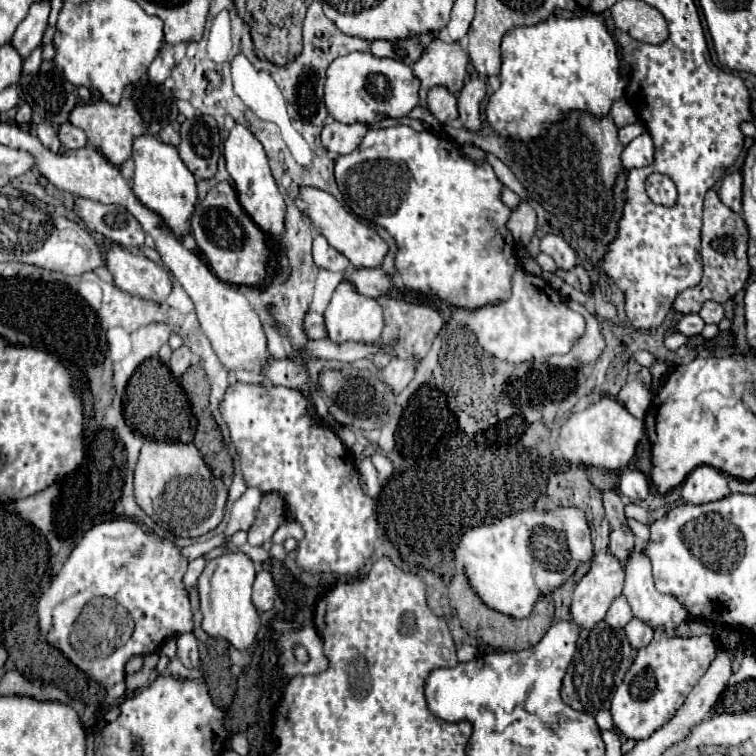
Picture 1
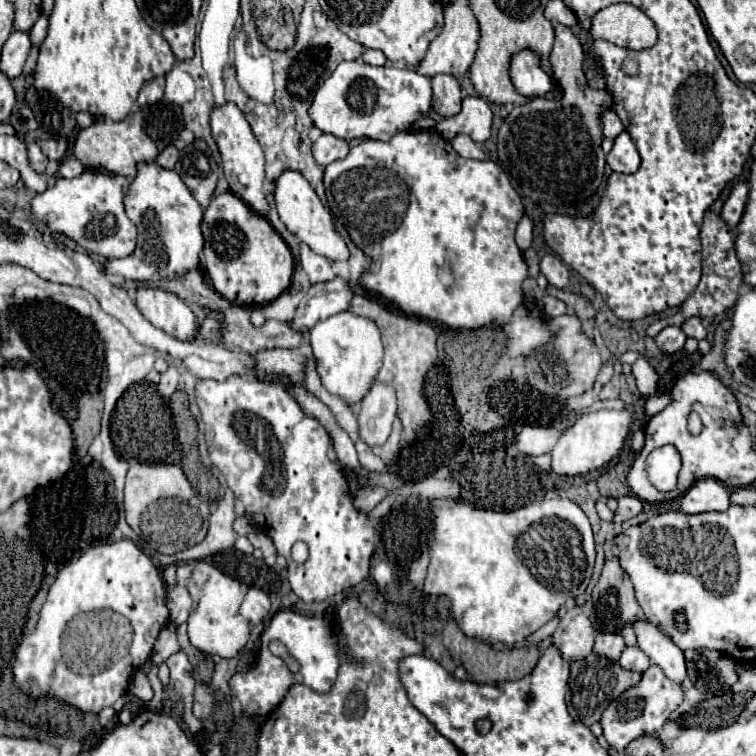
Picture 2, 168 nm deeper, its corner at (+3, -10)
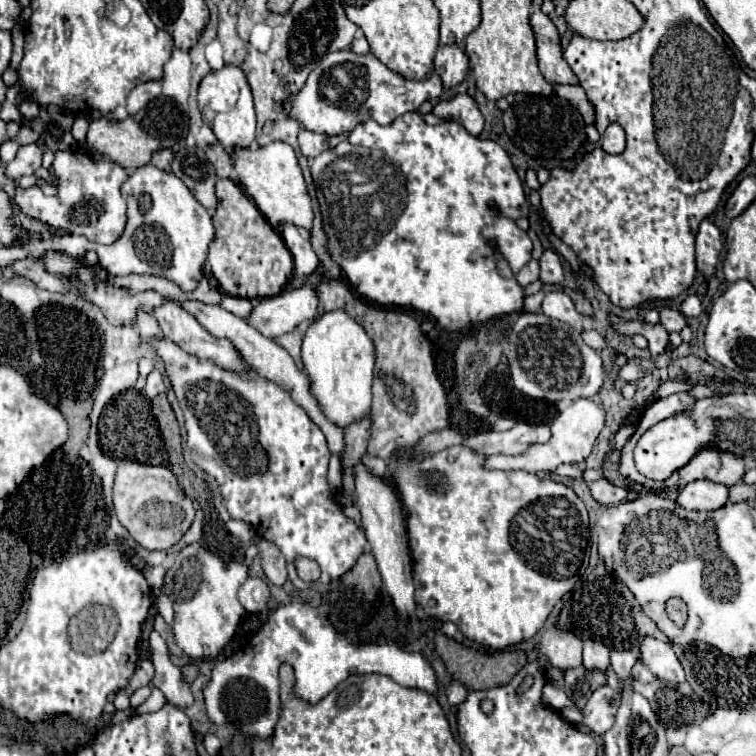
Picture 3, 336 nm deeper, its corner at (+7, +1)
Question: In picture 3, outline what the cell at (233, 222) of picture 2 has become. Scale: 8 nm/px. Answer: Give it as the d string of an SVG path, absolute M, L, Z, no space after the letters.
M217 180L215 190L217 190L217 198L219 198L219 204L213 212L215 238L209 244L209 256L207 256L207 264L209 264L215 280L229 296L239 296L239 298L277 296L293 274L293 256L289 256L285 242L281 240L279 232L273 230L273 226L267 222L267 218L259 212L257 204L241 190L239 184L235 184L233 180Z

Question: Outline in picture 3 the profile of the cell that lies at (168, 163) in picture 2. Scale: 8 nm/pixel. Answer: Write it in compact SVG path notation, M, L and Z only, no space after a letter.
M163 148L163 150L157 150L157 152L153 154L151 164L157 166L157 168L161 168L161 170L165 170L165 172L169 172L169 170L171 170L171 160L173 160L171 148Z

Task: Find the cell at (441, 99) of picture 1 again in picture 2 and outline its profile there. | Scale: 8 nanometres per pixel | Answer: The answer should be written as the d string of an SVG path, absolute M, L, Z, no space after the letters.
M435 75L433 83L433 109L441 117L451 117L461 111L461 87L453 75Z

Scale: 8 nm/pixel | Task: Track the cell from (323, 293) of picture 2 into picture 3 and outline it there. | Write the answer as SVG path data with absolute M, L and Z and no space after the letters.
M303 284L285 290L277 296L255 302L255 310L249 316L249 324L263 336L275 338L295 330L299 324L315 318L319 308L319 292L313 284Z

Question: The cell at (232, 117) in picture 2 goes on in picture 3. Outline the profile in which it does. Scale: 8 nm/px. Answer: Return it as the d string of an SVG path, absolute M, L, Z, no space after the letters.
M223 66L219 72L209 72L199 84L199 108L203 114L215 114L211 120L211 130L223 144L225 152L231 156L239 148L249 148L255 142L255 110L253 96L245 74L237 66Z

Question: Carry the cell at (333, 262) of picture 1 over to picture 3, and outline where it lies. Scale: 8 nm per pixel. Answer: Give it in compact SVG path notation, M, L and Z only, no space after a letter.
M287 224L287 228L283 230L283 240L293 256L297 276L309 276L319 268L321 260L311 248L310 234L307 230Z

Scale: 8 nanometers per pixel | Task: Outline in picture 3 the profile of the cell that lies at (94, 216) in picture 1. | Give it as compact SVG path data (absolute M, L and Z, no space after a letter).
M69 150L55 154L53 172L57 174L59 180L57 196L45 196L39 186L33 188L17 186L13 200L19 206L19 210L39 222L63 228L71 234L81 234L97 244L117 242L127 224L127 212L125 212L127 208L119 192L121 184L129 178L127 170L109 158L95 160L79 150Z

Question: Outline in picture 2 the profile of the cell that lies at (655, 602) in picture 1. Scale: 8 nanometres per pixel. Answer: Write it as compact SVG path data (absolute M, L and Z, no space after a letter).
M637 621L633 629L637 635L637 645L641 651L645 651L649 661L659 665L663 673L675 683L683 683L687 677L683 651L675 647L671 639L663 631L659 631L655 625L651 625L649 621Z

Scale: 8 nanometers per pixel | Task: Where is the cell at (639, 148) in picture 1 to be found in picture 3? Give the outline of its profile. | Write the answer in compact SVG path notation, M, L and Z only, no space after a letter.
M609 124L609 128L601 136L601 148L607 154L621 154L625 150L625 132L619 124Z

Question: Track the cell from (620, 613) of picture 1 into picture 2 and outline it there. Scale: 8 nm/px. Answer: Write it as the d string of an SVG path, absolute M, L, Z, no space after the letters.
M599 633L595 639L595 647L593 647L593 651L597 655L601 655L609 661L617 661L623 649L625 649L625 641L617 633Z

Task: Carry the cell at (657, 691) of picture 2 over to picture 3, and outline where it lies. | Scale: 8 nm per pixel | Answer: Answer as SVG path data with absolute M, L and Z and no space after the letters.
M601 686L597 692L591 694L589 702L585 704L583 724L589 726L595 734L605 734L615 722L619 706L621 706L621 690Z

